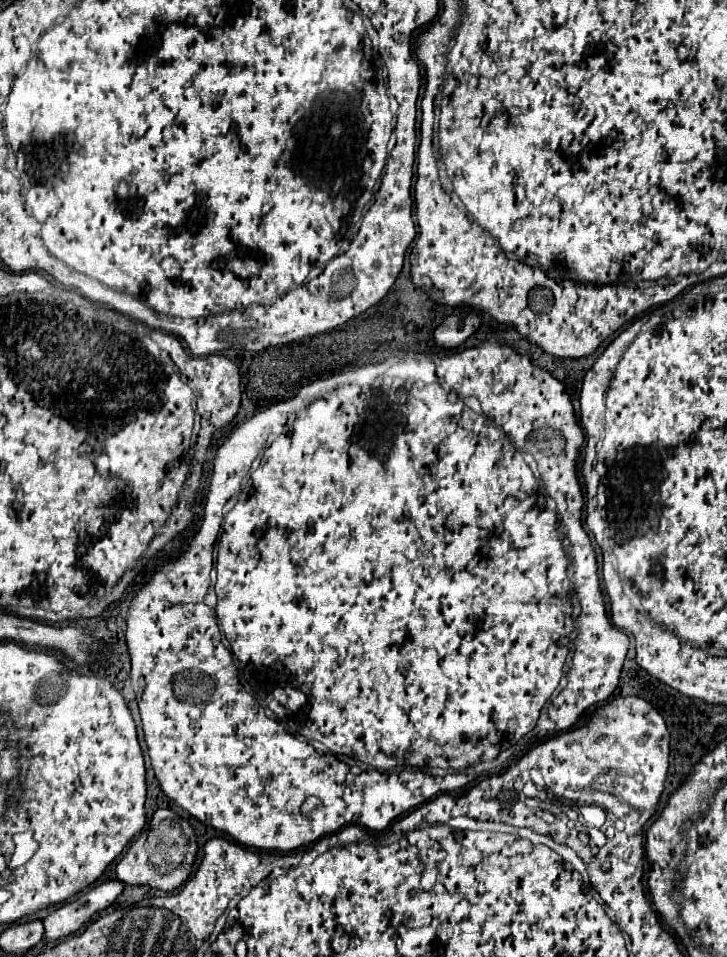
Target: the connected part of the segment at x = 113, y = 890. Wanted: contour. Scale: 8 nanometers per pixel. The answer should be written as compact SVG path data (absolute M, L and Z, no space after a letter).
M117 878L105 880L101 884L93 884L85 888L73 902L55 908L45 920L45 938L59 940L73 932L77 932L83 924L87 924L99 910L105 910L115 902L115 898L123 892L125 884Z

